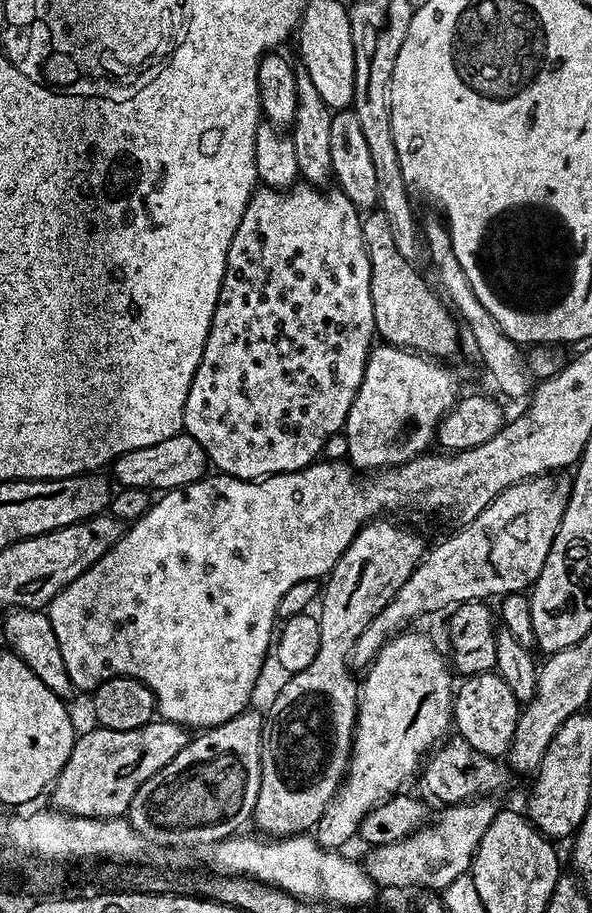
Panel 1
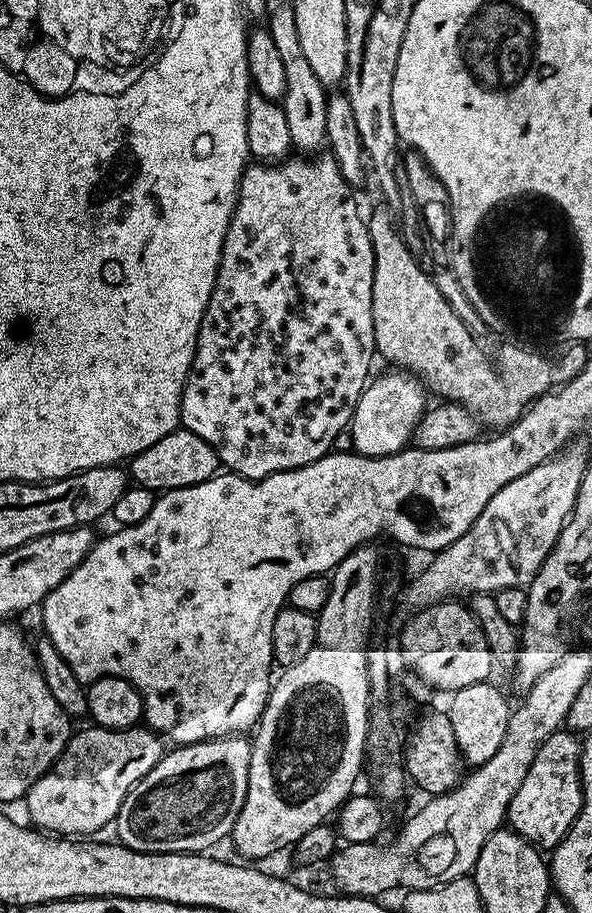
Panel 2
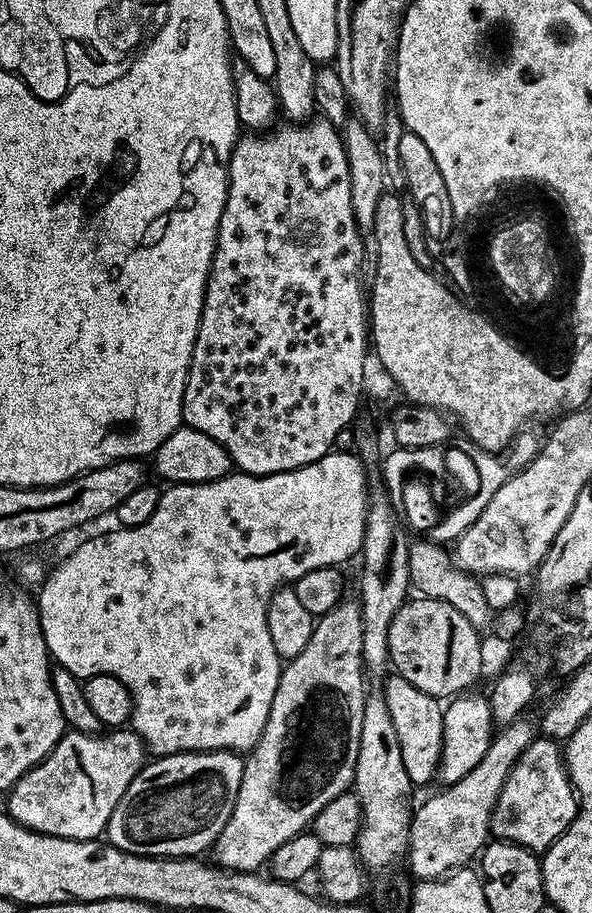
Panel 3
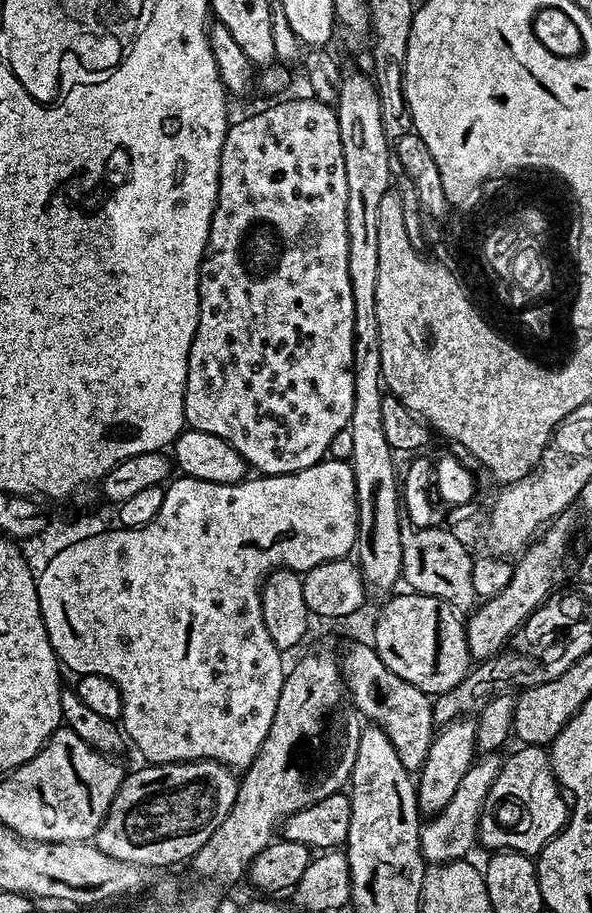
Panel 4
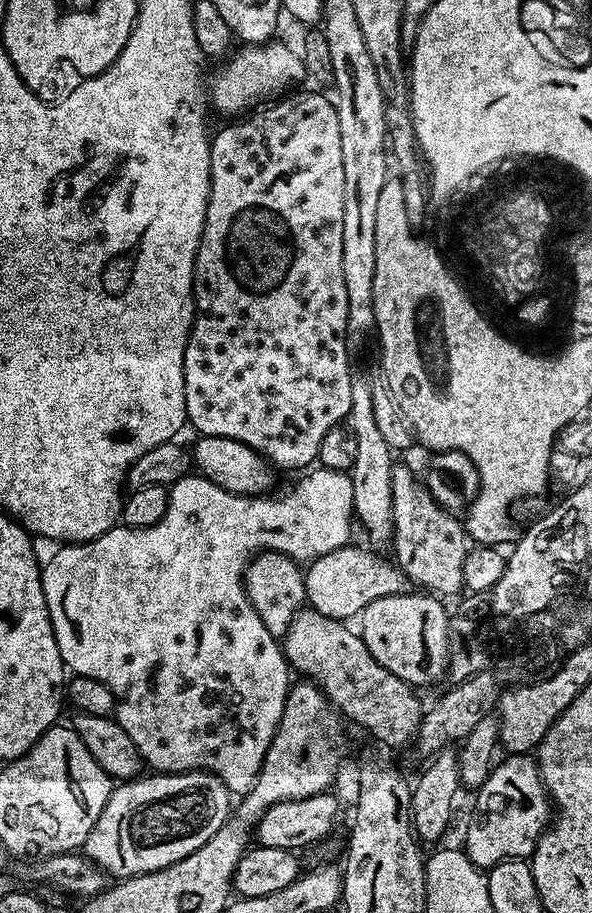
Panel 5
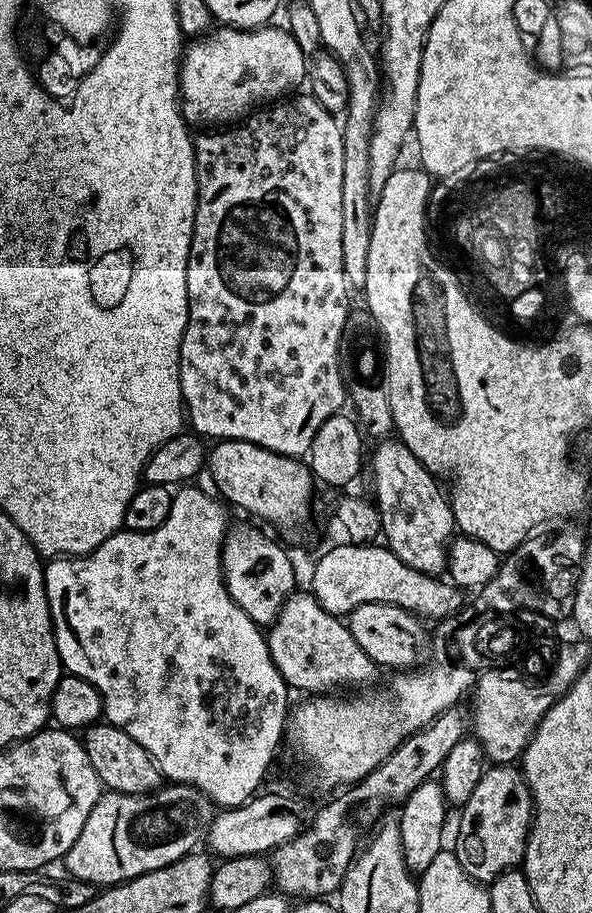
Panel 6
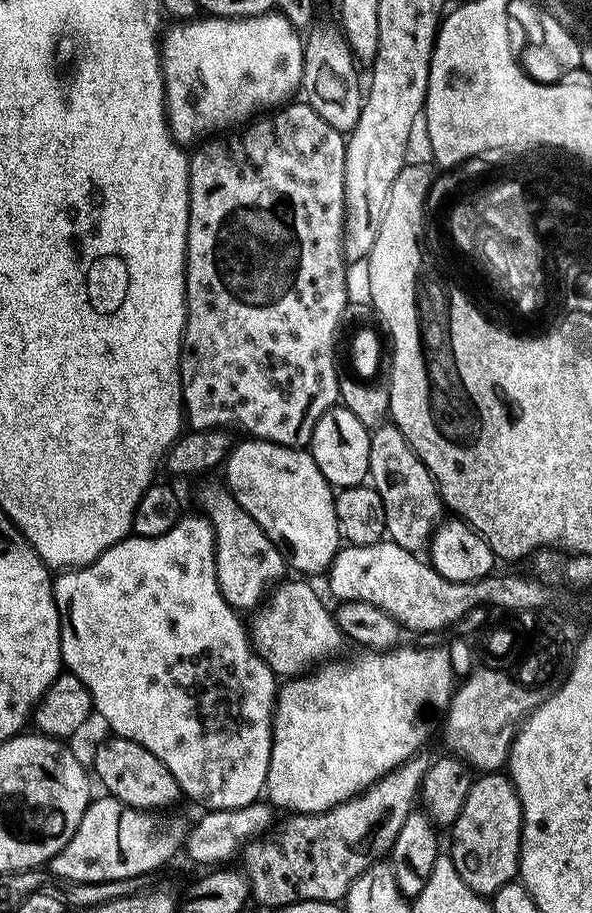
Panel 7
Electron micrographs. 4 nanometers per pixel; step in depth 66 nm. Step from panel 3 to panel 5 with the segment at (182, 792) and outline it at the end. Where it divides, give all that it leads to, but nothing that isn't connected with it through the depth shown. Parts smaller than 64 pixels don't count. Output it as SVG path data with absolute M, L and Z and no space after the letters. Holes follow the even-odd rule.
M206 771L161 772L141 774L133 779L117 783L110 798L94 822L94 830L86 838L82 852L109 877L127 878L157 872L182 858L194 854L224 824L230 815L230 793L228 787Z

